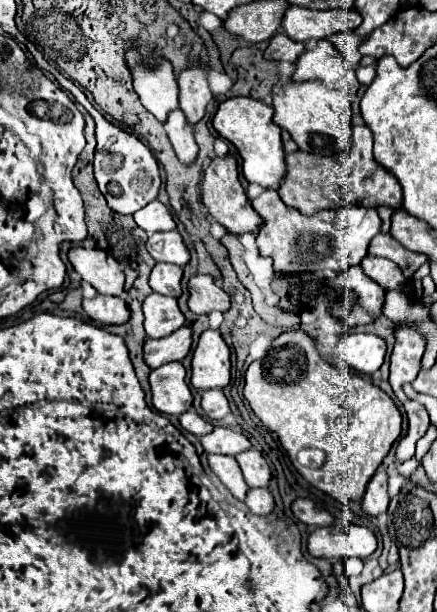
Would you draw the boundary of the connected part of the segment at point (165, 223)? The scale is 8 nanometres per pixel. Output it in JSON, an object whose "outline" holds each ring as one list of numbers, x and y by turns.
{"outline":[[154,200,154,202,146,204,142,210,134,212,132,218,146,234,154,234,154,232,164,232,164,230,174,230,176,228,176,224,172,220,172,214,168,212,168,208,160,200]]}

